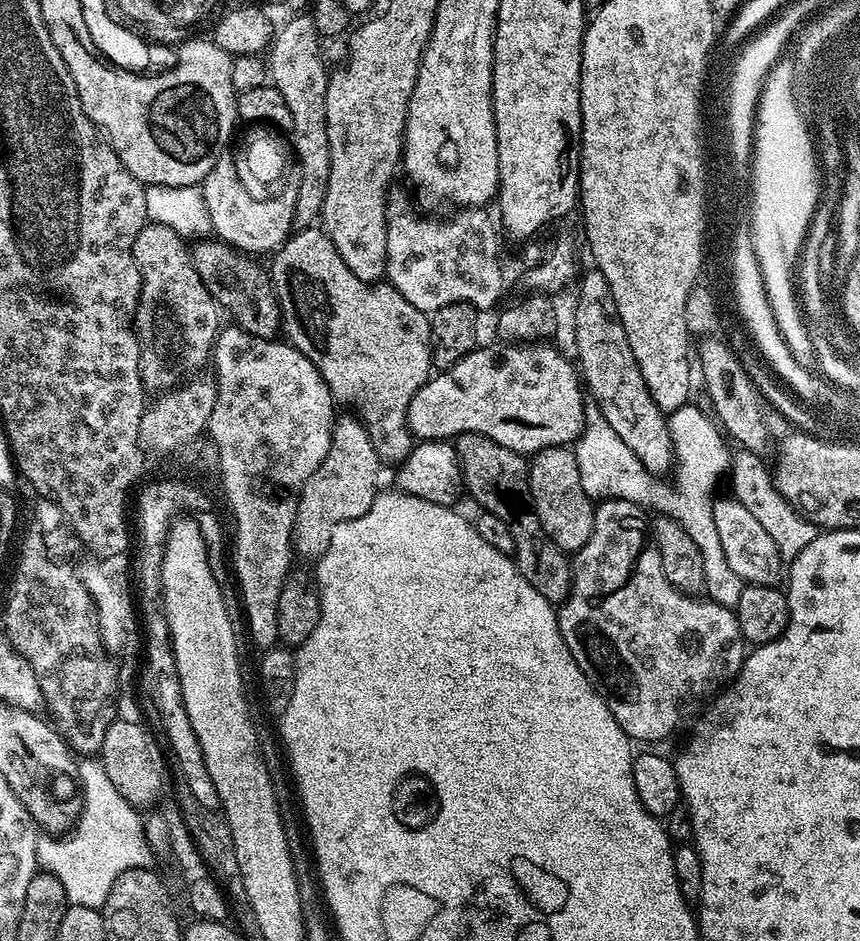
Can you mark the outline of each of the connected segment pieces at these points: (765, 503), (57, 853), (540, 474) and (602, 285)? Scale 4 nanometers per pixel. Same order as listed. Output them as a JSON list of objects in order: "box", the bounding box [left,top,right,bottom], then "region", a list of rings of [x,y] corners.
[{"box":[728,448,818,562],"region":[[[738,448],[730,458],[728,480],[732,482],[732,496],[748,509],[768,531],[783,561],[790,562],[814,540],[818,529],[803,513],[796,511],[791,503],[777,490],[771,471],[764,466],[763,457],[747,448]]]},{"box":[38,758,154,909],"region":[[[92,758],[81,759],[78,779],[84,798],[80,819],[70,834],[63,838],[41,838],[38,842],[38,860],[47,871],[60,879],[69,905],[103,909],[106,894],[110,894],[110,886],[114,886],[114,878],[131,868],[149,867],[153,863],[154,849],[144,832],[141,813],[126,802],[118,790],[114,790],[114,782],[106,778],[103,764]]]},{"box":[528,447,596,554],"region":[[[571,447],[543,448],[531,457],[528,466],[528,490],[531,507],[542,522],[542,531],[565,554],[575,554],[594,530],[596,508],[592,497],[582,490],[582,474],[578,474],[578,458]]]},{"box":[572,268,674,474],"region":[[[595,268],[589,269],[580,284],[572,324],[576,327],[578,371],[602,418],[610,422],[614,434],[638,454],[648,470],[657,474],[664,474],[667,468],[669,471],[674,464],[669,417],[656,405],[654,398],[650,398],[650,390],[646,390],[642,370],[638,370],[638,362],[634,362],[634,350],[630,350],[630,342],[626,342],[626,330],[622,330],[609,283]]]}]

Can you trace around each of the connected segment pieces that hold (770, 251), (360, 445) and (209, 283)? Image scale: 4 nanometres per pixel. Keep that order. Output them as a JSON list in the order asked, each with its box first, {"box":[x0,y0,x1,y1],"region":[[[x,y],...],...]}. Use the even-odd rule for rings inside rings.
[{"box":[750,59,822,278],"region":[[[777,59],[764,81],[754,116],[754,146],[760,149],[760,200],[751,201],[750,231],[760,232],[760,244],[764,244],[762,278],[768,276],[772,268],[784,268],[790,276],[797,271],[804,239],[821,198],[822,180],[818,175],[814,136],[806,121],[796,120],[796,112],[792,112],[792,96],[788,96],[791,86],[788,64]],[[782,246],[787,247],[788,256],[777,252]]]},{"box":[294,415,382,562],"region":[[[348,415],[335,417],[326,458],[301,488],[294,531],[294,552],[299,559],[301,556],[311,562],[319,561],[330,546],[334,530],[338,530],[342,522],[362,518],[378,495],[376,483],[380,480],[382,465],[374,450],[374,442],[363,420]]]},{"box":[190,238,278,339],"region":[[[204,238],[190,248],[192,265],[212,299],[225,313],[233,316],[235,327],[262,339],[273,339],[278,328],[278,301],[272,288],[272,278],[255,264],[251,255],[224,243],[219,238]]]}]

